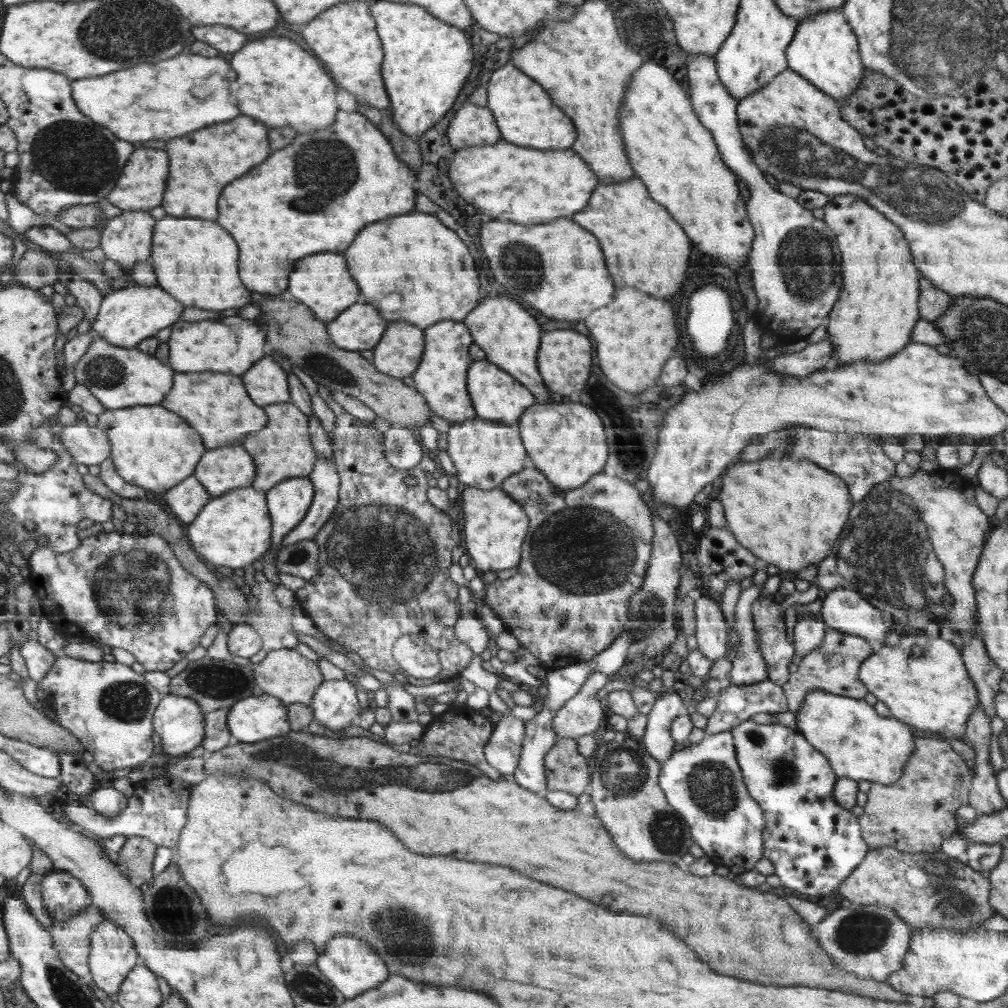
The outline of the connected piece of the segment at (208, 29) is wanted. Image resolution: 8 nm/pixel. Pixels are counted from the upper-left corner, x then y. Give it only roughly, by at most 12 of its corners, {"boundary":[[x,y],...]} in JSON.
{"boundary":[[222,24],[194,28],[194,36],[222,52],[246,46],[246,34]]}

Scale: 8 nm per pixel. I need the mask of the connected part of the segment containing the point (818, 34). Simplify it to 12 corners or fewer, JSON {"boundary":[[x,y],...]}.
{"boundary":[[838,7],[800,19],[790,70],[836,101],[862,84],[857,33]]}

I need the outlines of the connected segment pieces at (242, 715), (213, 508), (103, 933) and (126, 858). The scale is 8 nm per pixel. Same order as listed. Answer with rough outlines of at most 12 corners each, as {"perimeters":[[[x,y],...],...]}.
{"perimeters":[[[252,695],[230,709],[242,743],[290,733],[286,706]],[[265,491],[213,497],[189,530],[198,553],[244,569],[271,546]],[[106,918],[92,934],[91,978],[120,994],[140,953]],[[129,837],[118,862],[136,886],[155,879],[159,844],[148,837]]]}

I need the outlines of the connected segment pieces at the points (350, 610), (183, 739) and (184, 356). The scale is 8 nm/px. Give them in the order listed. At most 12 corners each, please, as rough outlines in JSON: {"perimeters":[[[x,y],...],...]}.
{"perimeters":[[[332,398],[338,506],[320,574],[295,592],[366,666],[402,671],[404,634],[472,661],[450,581],[463,544],[428,478]],[[165,695],[155,715],[165,753],[188,755],[207,737],[192,697]],[[242,316],[178,322],[172,366],[246,374],[268,354]]]}

